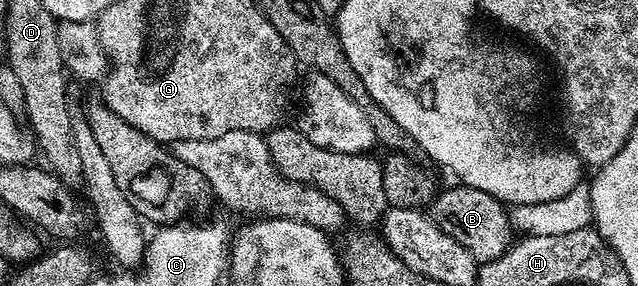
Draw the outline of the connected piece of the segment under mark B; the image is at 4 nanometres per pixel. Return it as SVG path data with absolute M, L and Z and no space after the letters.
M453 184L453 189L441 188L430 206L430 217L438 228L452 236L473 256L483 263L498 259L514 243L514 226L503 201L486 195L469 185Z

